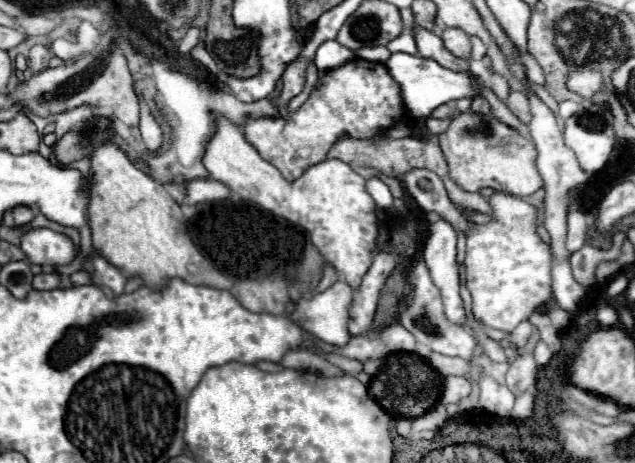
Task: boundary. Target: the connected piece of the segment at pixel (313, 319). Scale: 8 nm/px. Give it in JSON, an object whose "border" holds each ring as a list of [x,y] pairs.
{"border":[[[338,280],[328,290],[324,290],[322,294],[316,294],[310,300],[300,298],[296,304],[288,304],[286,312],[292,320],[302,320],[302,326],[308,332],[312,332],[318,340],[322,340],[326,344],[332,344],[332,346],[346,346],[352,338],[350,332],[348,332],[350,306],[352,306],[352,288],[344,280]]]}

